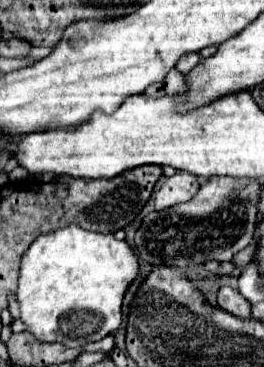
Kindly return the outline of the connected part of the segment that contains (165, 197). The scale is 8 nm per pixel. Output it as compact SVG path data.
M177 170L171 178L165 180L165 184L155 194L155 210L163 210L193 198L199 186L199 178L195 178L187 170Z

